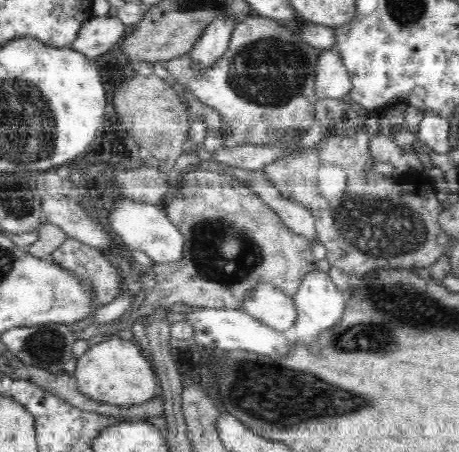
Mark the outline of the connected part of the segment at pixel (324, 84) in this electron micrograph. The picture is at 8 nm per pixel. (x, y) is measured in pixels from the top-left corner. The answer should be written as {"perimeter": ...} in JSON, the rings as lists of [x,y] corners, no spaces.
{"perimeter":[[[334,49],[323,50],[317,63],[315,94],[319,100],[347,100],[352,81],[344,61]]]}

